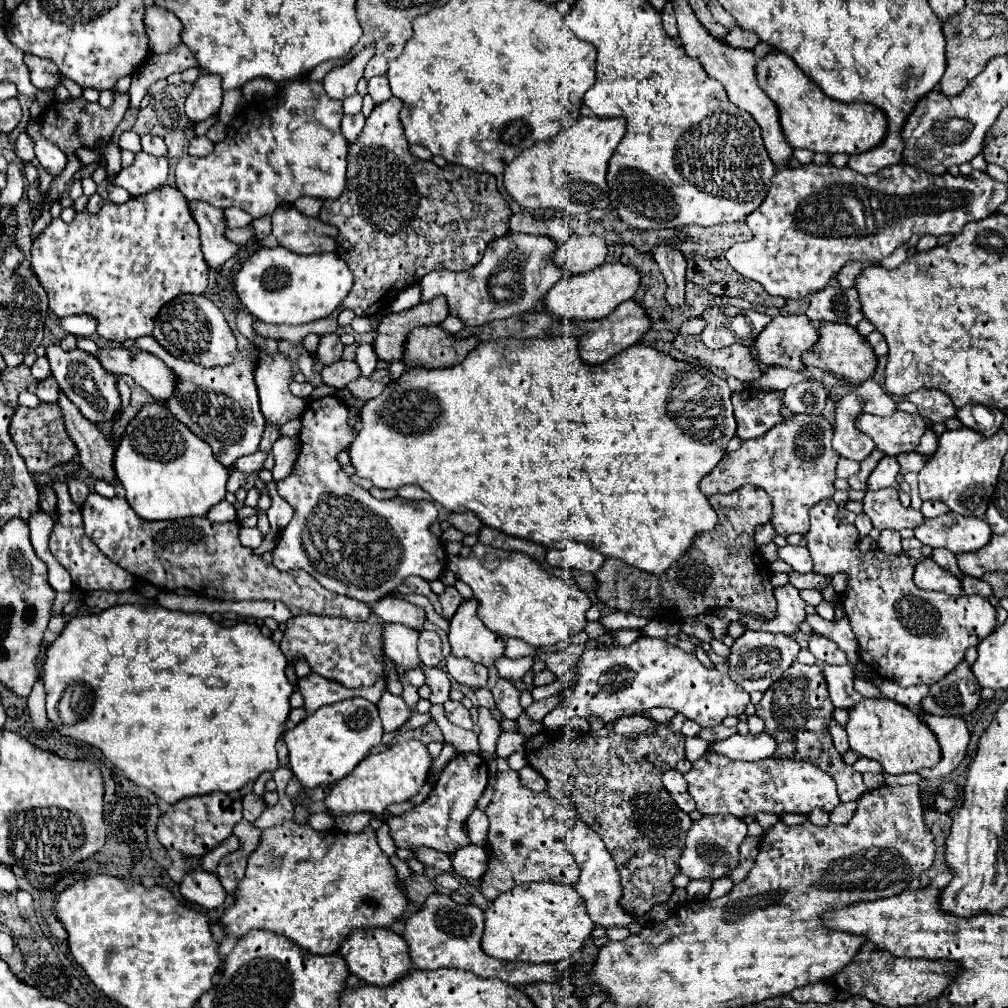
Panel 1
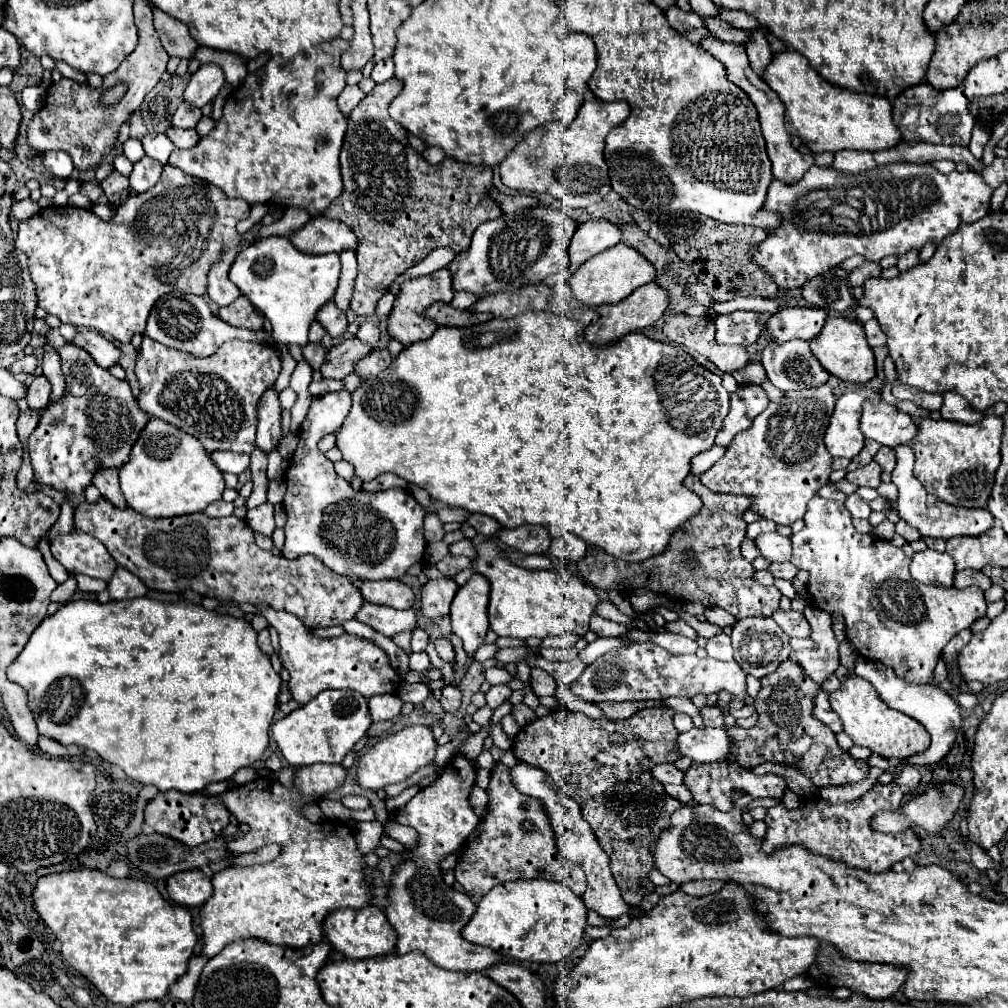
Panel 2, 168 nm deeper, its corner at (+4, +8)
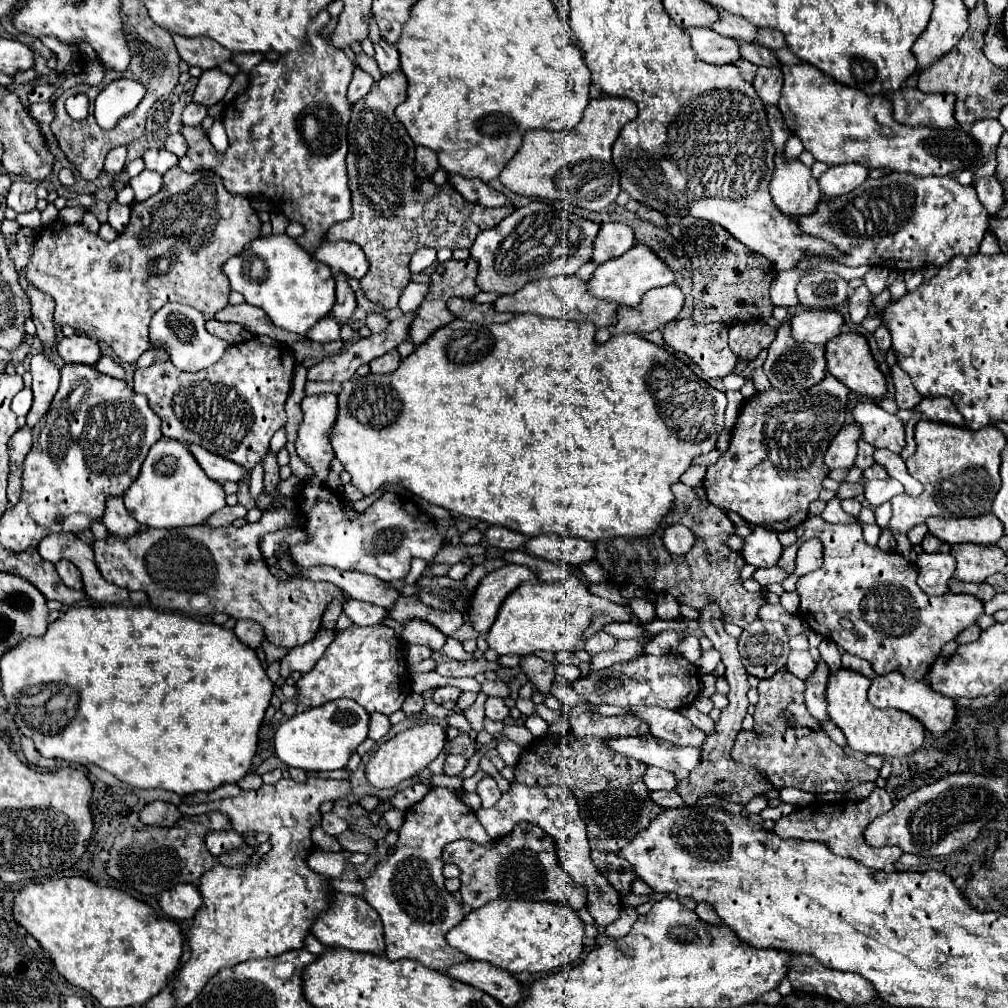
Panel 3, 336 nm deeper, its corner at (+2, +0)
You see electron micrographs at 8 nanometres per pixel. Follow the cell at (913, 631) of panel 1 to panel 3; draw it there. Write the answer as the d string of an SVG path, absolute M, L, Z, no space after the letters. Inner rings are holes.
M808 517L804 537L782 549L778 565L786 573L794 571L796 551L808 537L818 537L822 541L824 565L806 573L796 583L796 593L800 595L800 617L812 631L834 641L850 655L866 659L876 675L900 671L904 677L924 679L940 649L956 639L960 631L974 625L984 613L982 601L974 595L926 595L916 583L916 565L896 551L882 551L876 545L868 545L860 523L832 525L822 517ZM842 617L848 617L854 623L854 633L840 627L838 621Z

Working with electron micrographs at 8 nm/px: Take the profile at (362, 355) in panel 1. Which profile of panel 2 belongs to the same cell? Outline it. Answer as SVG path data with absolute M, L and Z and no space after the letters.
M366 321L366 323L362 323L356 335L360 337L360 341L364 341L364 343L366 343L366 345L370 345L372 349L376 349L376 343L378 343L380 331L378 331L378 327L376 327L374 323L368 323L368 321Z

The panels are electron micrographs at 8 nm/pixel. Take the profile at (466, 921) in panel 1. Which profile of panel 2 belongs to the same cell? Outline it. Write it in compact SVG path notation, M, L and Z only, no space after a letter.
M460 753L446 763L446 769L438 773L432 785L420 789L416 797L390 815L392 821L414 827L420 833L420 845L408 855L406 863L400 865L388 893L390 903L386 917L398 933L396 953L420 951L436 965L452 971L486 971L492 965L508 961L488 947L478 947L462 939L462 927L472 919L472 913L476 913L476 903L466 893L448 887L440 869L440 859L454 853L480 821L468 803L474 781L476 767Z

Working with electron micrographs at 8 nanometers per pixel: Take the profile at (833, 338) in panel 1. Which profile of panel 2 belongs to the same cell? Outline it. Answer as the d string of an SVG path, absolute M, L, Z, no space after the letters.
M832 315L826 319L824 329L810 341L810 351L820 361L820 365L834 377L848 383L868 383L876 375L876 359L870 345L864 339L862 325L846 317Z

